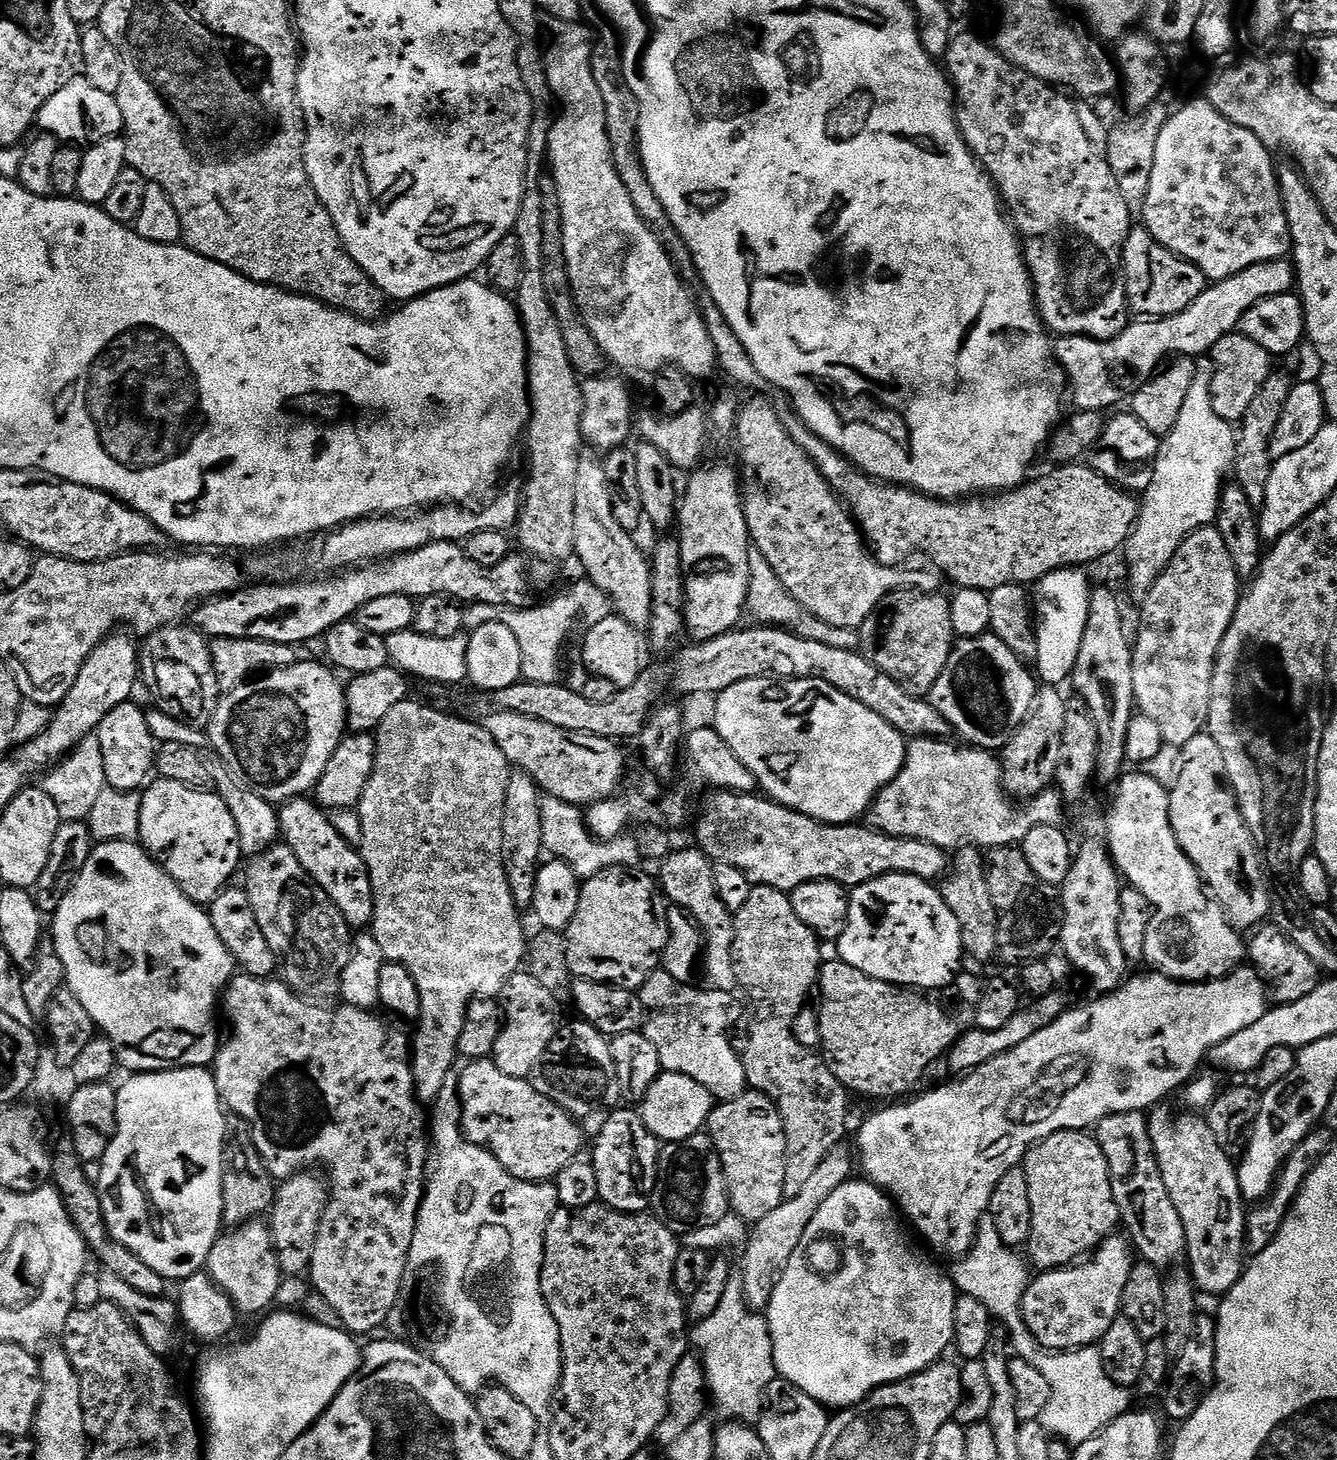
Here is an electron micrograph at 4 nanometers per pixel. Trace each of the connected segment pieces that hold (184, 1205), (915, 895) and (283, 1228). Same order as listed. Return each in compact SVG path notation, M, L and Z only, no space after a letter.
M207 1067L173 1068L166 1072L142 1072L127 1077L124 1085L119 1085L116 1093L118 1110L116 1111L116 1133L106 1150L104 1159L99 1161L100 1180L95 1181L96 1193L100 1196L102 1214L106 1218L108 1233L123 1248L130 1250L150 1270L162 1274L169 1282L179 1282L190 1278L190 1274L201 1271L208 1263L208 1255L216 1245L216 1239L222 1235L224 1211L222 1210L222 1166L224 1165L224 1134L226 1131L226 1109L218 1094L215 1075Z
M906 874L879 876L876 880L851 889L848 901L850 914L846 930L838 941L839 959L854 966L854 970L862 970L862 974L870 974L870 978L913 990L944 988L955 982L960 972L960 963L966 960L962 934L958 930L958 918L954 918L950 906L946 906L940 897L940 889L935 883Z
M301 1170L276 1189L276 1200L270 1209L270 1227L272 1246L285 1277L303 1277L312 1267L314 1242L318 1238L318 1226L324 1217L330 1195L329 1185L321 1177L320 1180L314 1173Z

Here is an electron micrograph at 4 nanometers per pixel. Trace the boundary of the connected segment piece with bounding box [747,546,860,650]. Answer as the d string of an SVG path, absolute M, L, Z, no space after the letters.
M755 546L749 547L748 558L750 590L748 591L747 611L756 619L753 621L773 628L786 628L802 638L810 638L814 642L826 642L826 646L859 649L860 638L857 629L830 626L830 622L822 622L822 618L814 618L814 614L810 614L798 602L794 602L794 598L790 598L790 594L784 589L782 582L778 582L778 574L774 574L774 570L770 570L770 562L766 562L766 558L762 558L762 554Z

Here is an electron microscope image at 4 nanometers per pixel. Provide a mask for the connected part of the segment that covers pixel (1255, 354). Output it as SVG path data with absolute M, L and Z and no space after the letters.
M1239 330L1226 334L1218 346L1210 353L1212 362L1212 381L1210 382L1210 402L1214 414L1229 422L1238 422L1250 407L1250 401L1262 390L1262 382L1274 371L1274 357L1262 350L1258 342L1246 338Z

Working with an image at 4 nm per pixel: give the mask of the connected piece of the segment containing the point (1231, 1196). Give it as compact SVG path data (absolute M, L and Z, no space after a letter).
M1157 1106L1151 1109L1148 1116L1148 1129L1150 1130L1150 1138L1154 1146L1154 1154L1158 1162L1158 1170L1162 1170L1162 1182L1166 1182L1166 1194L1170 1194L1170 1202L1174 1202L1174 1210L1178 1210L1178 1218L1182 1218L1182 1230L1186 1230L1186 1264L1192 1273L1197 1289L1201 1293L1204 1292L1208 1296L1223 1297L1225 1292L1229 1292L1237 1282L1240 1281L1246 1267L1246 1249L1244 1246L1244 1235L1246 1234L1246 1222L1248 1214L1246 1211L1246 1201L1240 1192L1240 1173L1237 1165L1234 1163L1233 1157L1222 1150L1222 1146L1218 1146L1218 1138L1214 1138L1213 1132L1210 1131L1207 1119L1200 1114L1188 1114L1192 1116L1175 1116L1170 1109L1164 1108L1168 1106Z

